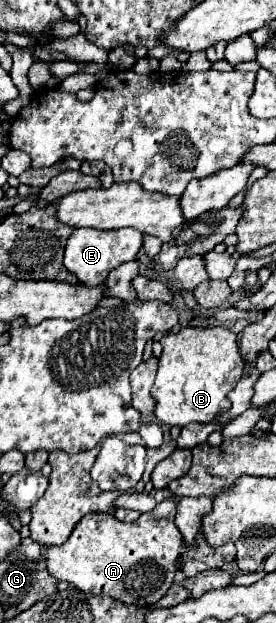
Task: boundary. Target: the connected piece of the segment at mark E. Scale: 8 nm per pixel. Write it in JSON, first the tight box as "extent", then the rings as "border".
{"extent":[64,227,142,287],"border":[[[126,227],[118,231],[94,231],[94,229],[74,229],[74,233],[66,241],[66,253],[64,253],[64,267],[78,277],[82,285],[96,287],[102,285],[104,279],[112,269],[118,265],[136,259],[140,247],[142,247],[140,231]]]}

